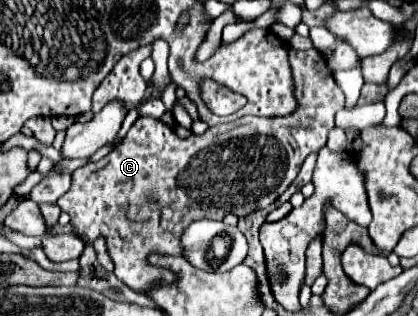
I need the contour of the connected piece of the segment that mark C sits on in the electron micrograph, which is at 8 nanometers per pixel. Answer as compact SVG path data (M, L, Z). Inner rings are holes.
M289 48L289 64L293 76L293 96L297 100L295 112L281 118L241 118L237 122L219 124L209 128L205 134L179 138L177 132L157 118L137 118L129 128L123 142L101 162L85 164L75 170L73 186L65 192L57 206L71 216L71 226L87 238L91 244L97 236L105 236L109 256L115 264L115 276L135 292L149 290L155 282L175 282L175 276L167 270L149 266L147 254L161 252L171 256L179 254L179 234L191 224L191 220L211 218L223 220L225 214L247 216L259 208L273 204L297 178L303 160L325 146L327 134L333 128L333 116L345 106L345 96L335 84L331 72L325 68L325 58L317 50L295 50ZM143 190L159 190L155 196Z

